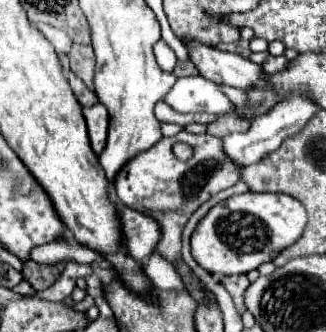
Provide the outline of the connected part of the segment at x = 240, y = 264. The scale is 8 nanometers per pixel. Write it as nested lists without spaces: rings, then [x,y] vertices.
[[[248,191],[244,195],[230,197],[222,201],[220,205],[212,207],[208,215],[198,223],[194,235],[192,235],[192,255],[208,273],[216,275],[242,275],[252,269],[258,269],[262,263],[272,261],[280,251],[296,243],[308,223],[308,215],[304,205],[284,193],[254,193]]]

